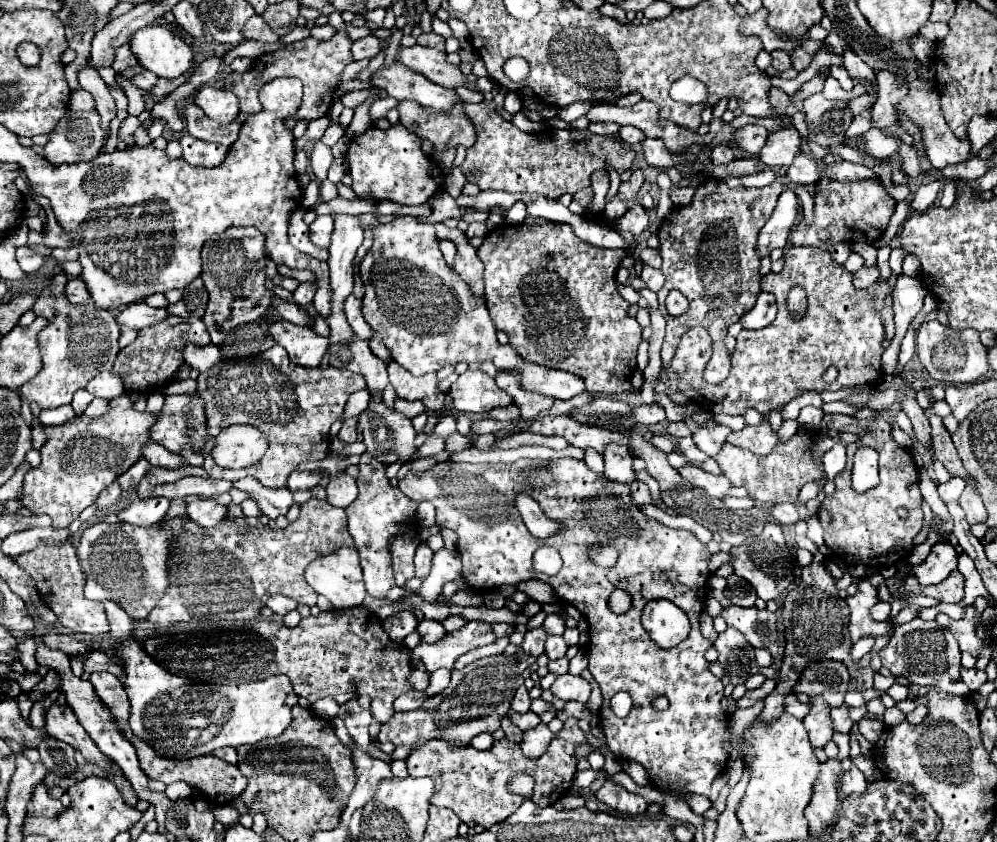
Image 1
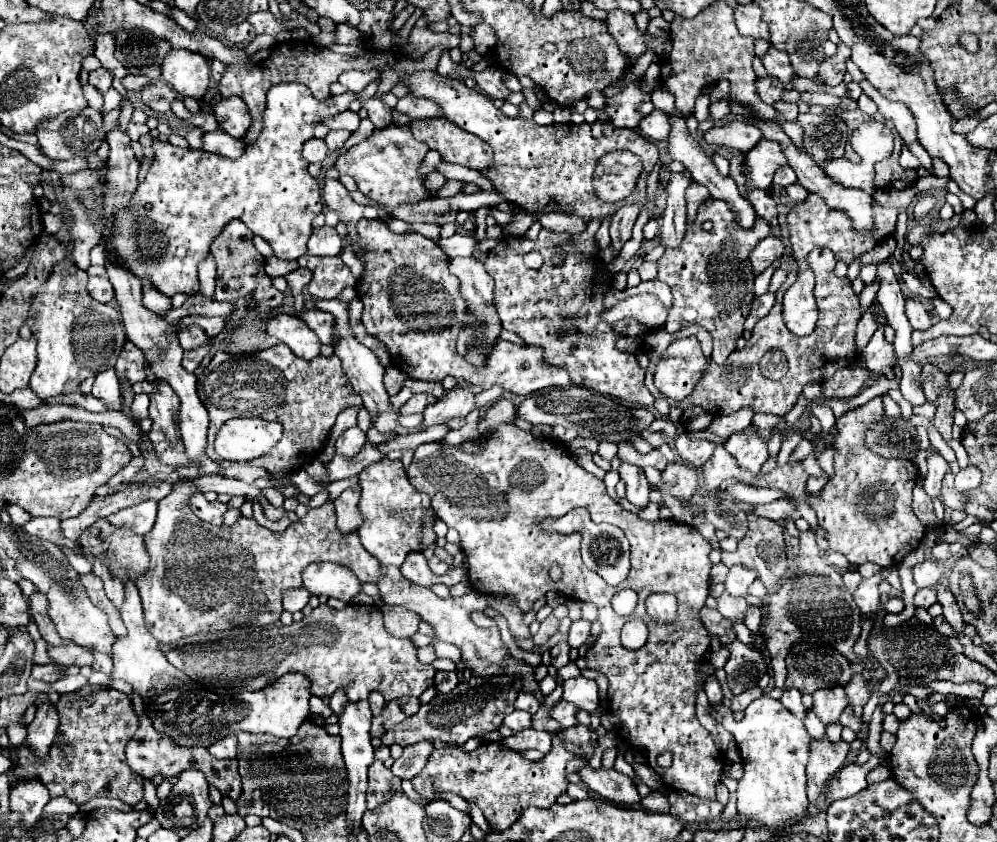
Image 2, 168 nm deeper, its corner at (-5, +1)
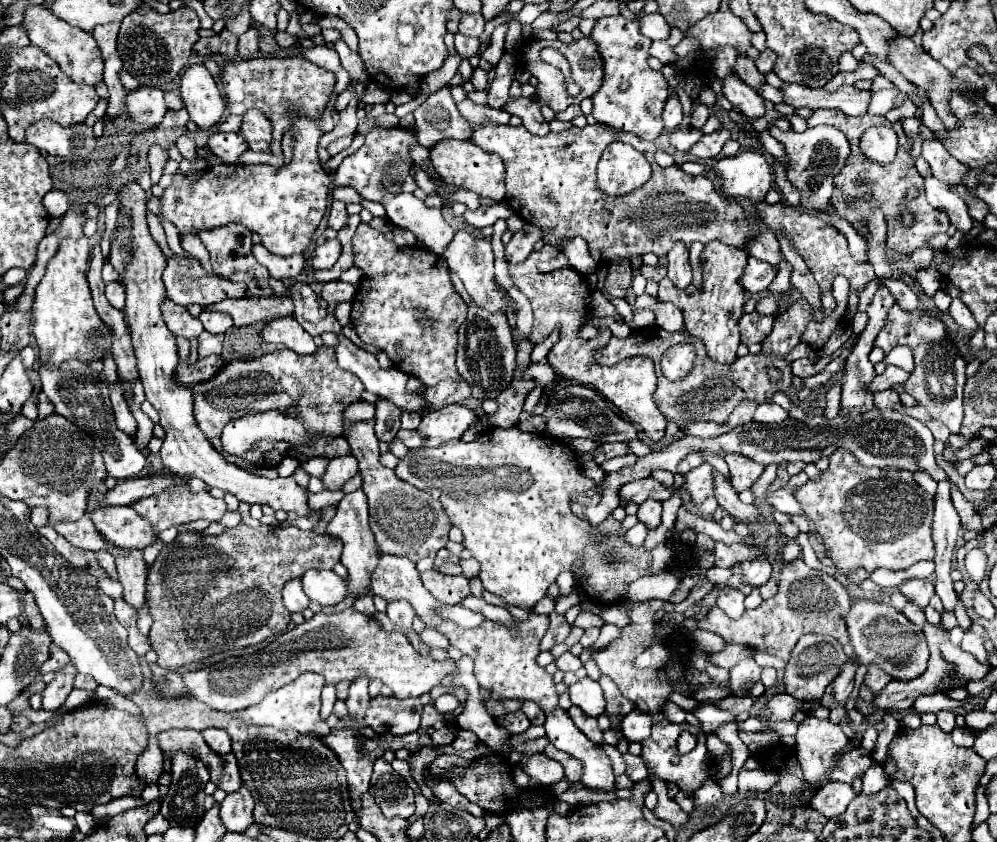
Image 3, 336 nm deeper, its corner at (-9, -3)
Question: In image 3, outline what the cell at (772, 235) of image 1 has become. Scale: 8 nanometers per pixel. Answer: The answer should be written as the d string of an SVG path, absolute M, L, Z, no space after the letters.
M748 258L748 266L742 274L742 286L744 290L756 294L756 292L762 292L768 288L768 284L774 280L776 276L776 266L770 264L770 262L762 262L762 260L756 260L756 258Z

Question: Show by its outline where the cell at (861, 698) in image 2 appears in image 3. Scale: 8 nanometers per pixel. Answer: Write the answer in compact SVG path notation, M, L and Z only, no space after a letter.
M874 664L868 666L868 674L866 674L866 678L864 678L864 686L866 686L868 690L872 690L872 694L882 692L882 688L884 688L888 682L890 682L890 676L886 676L886 672L882 672L882 668L878 668L878 666L874 666Z

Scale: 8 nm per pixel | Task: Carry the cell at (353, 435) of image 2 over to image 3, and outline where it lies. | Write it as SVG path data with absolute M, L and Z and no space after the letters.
M346 454L346 456L336 456L330 460L326 474L322 476L324 486L328 486L330 490L340 488L344 482L348 482L354 474L358 472L358 460L354 458L354 454Z

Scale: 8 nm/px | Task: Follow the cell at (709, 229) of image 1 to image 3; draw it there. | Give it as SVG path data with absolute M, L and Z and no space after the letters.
M712 240L704 246L700 254L700 268L702 268L702 284L680 290L676 288L668 278L658 282L658 298L670 300L682 308L684 314L684 328L698 336L710 354L710 358L732 364L736 360L736 348L740 344L740 332L738 332L738 320L742 318L742 308L746 304L746 290L740 284L740 276L746 268L748 252L740 246L726 246L720 240Z

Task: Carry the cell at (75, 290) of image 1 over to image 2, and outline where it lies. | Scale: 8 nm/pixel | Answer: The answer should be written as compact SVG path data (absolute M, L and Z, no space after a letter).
M90 276L88 280L88 292L98 300L98 302L112 302L114 300L114 288L108 280L108 276Z

